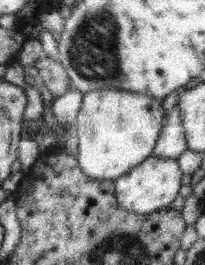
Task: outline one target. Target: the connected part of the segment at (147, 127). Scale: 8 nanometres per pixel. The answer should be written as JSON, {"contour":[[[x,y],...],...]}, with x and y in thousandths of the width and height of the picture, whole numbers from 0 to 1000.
{"contour":[[[488,336],[400,358],[356,502],[380,517],[385,630],[429,668],[483,683],[571,679],[698,615],[751,566],[805,426],[790,377],[717,355],[576,336]]]}

